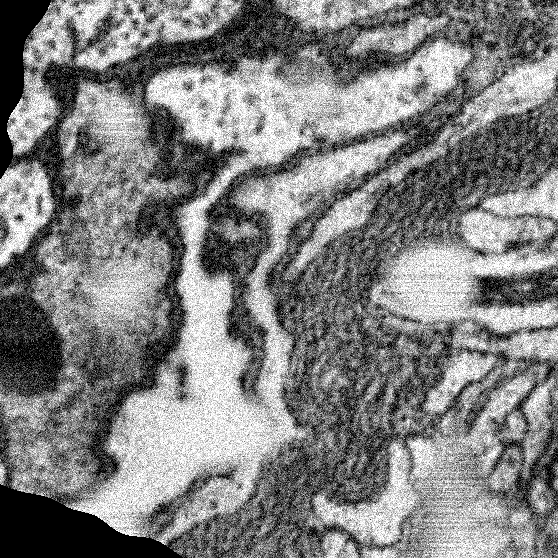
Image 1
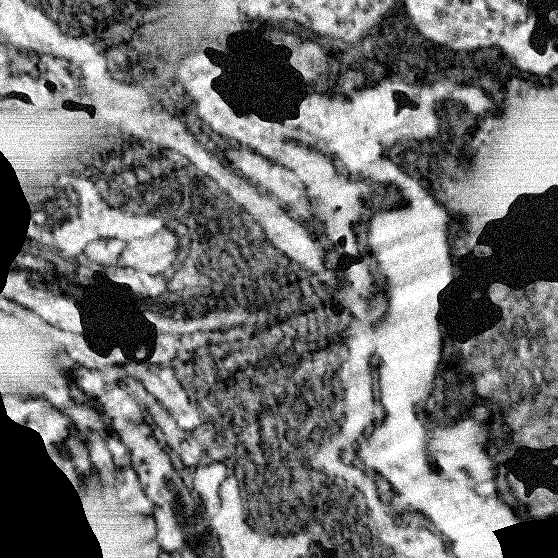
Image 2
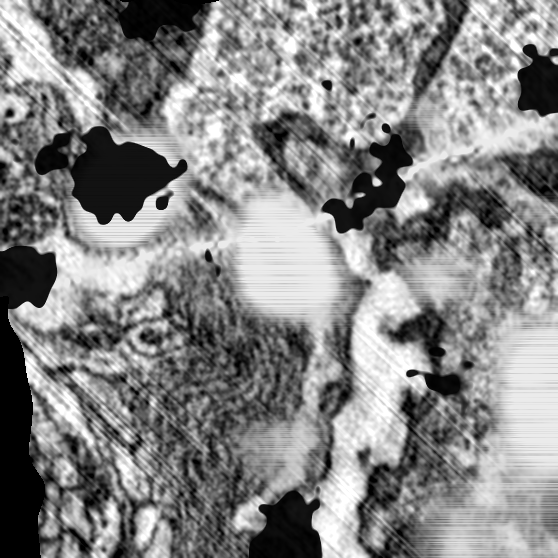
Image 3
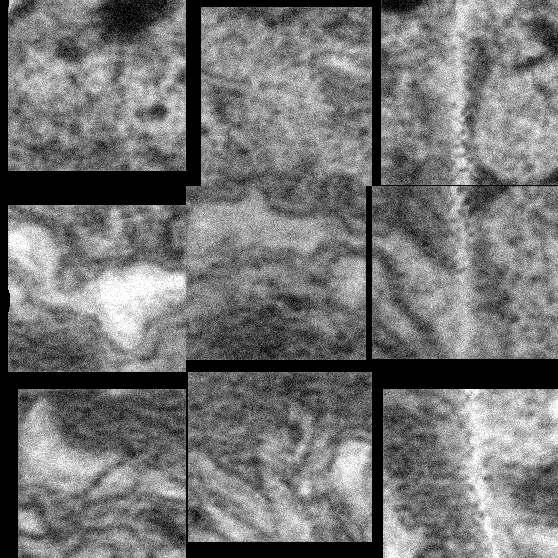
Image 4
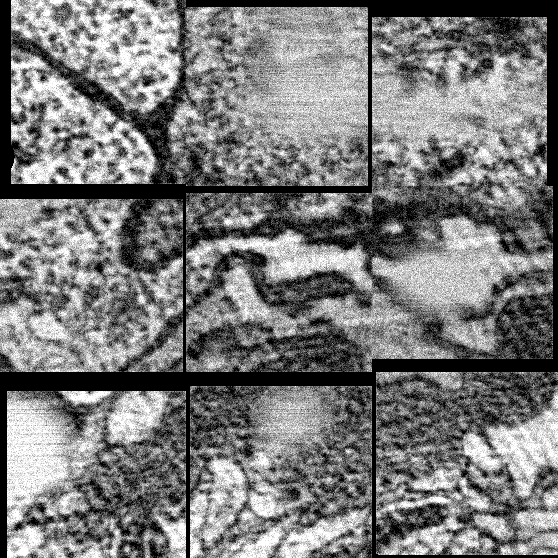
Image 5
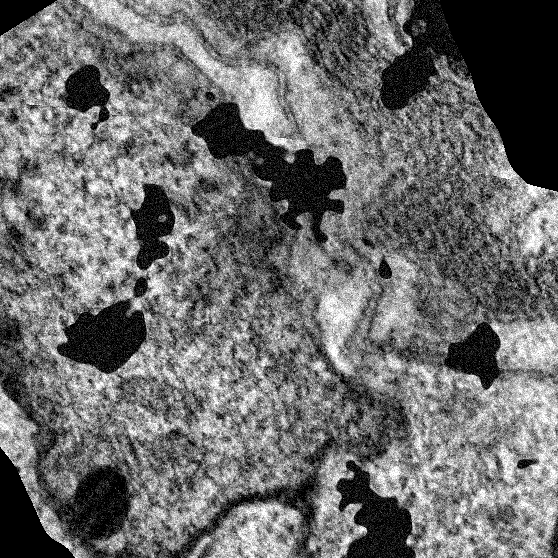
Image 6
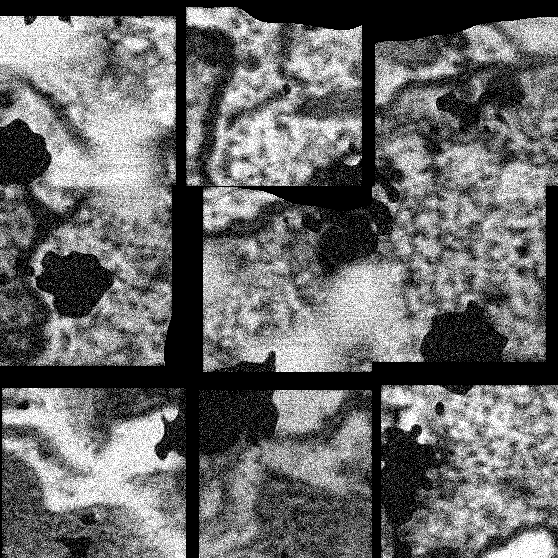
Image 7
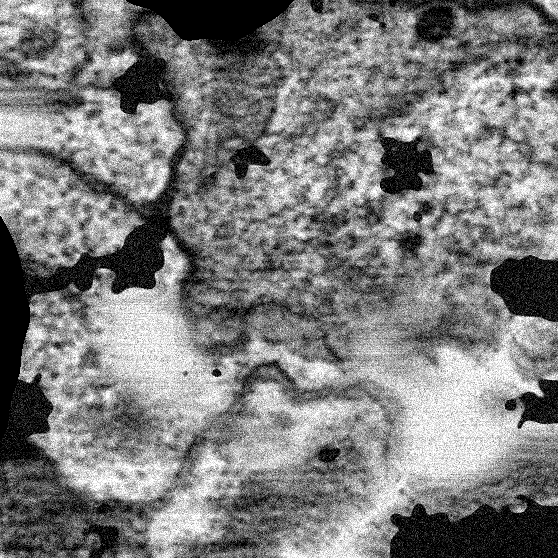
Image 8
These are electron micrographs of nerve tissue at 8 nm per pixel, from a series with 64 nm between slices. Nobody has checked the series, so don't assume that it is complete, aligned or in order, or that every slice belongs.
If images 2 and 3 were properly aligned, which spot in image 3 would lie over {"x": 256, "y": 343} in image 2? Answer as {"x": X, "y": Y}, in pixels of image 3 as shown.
{"x": 224, "y": 383}

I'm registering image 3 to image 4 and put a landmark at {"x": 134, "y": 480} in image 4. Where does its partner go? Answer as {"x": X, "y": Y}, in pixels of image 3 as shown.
{"x": 137, "y": 515}

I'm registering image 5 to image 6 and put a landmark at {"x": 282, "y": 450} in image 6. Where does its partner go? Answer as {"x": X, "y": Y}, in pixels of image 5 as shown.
{"x": 192, "y": 145}

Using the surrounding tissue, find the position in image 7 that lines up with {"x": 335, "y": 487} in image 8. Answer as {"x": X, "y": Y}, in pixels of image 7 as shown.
{"x": 310, "y": 540}

